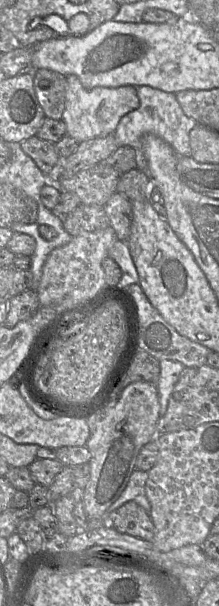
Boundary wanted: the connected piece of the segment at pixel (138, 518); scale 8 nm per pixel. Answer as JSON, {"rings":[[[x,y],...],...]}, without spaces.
{"rings":[[[129,501],[107,515],[107,522],[117,531],[152,541],[155,533],[150,515],[134,501]]]}

